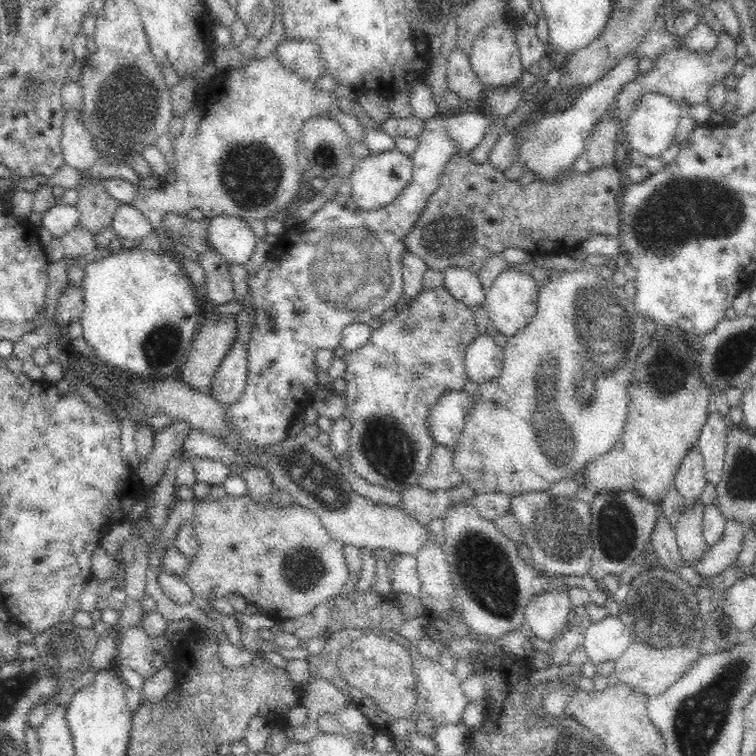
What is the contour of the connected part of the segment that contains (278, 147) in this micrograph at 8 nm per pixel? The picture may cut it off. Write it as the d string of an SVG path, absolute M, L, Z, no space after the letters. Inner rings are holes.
M276 53L256 57L240 69L221 70L221 73L212 76L211 81L211 87L203 88L203 84L197 86L198 102L188 109L182 133L173 142L173 182L160 189L138 187L131 200L133 207L148 219L153 229L160 228L164 215L188 215L193 208L200 208L209 219L223 215L246 222L268 222L294 213L294 204L299 201L304 179L298 168L298 140L302 126L314 116L338 112L342 106L342 97L336 90L322 90L316 85L316 81L300 77ZM226 78L220 90L211 89L212 85L216 85L213 81L223 81Z

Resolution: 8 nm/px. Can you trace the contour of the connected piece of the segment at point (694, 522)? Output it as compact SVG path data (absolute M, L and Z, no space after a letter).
M696 500L690 512L682 511L682 516L675 525L681 560L691 567L694 562L702 560L702 556L706 554L707 546L703 539L702 528L704 512L705 505L701 503L701 500Z

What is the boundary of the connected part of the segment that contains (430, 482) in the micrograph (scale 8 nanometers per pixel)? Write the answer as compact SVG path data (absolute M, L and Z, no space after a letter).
M435 445L426 472L420 477L418 486L426 492L433 493L459 486L461 478L452 465L452 458L454 453L451 448Z

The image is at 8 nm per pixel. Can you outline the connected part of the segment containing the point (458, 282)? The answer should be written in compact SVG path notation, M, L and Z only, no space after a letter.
M448 268L442 274L445 278L445 287L458 302L464 303L472 312L485 307L486 291L477 273L464 268Z

